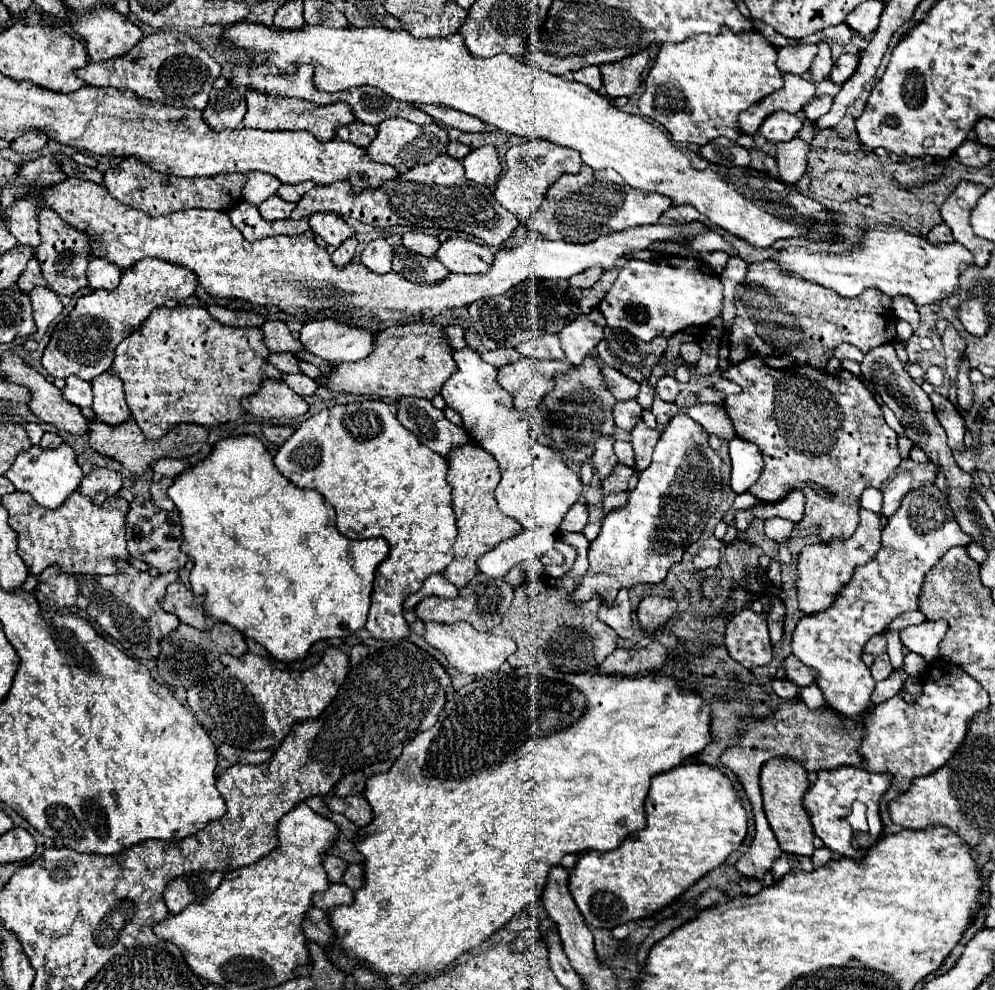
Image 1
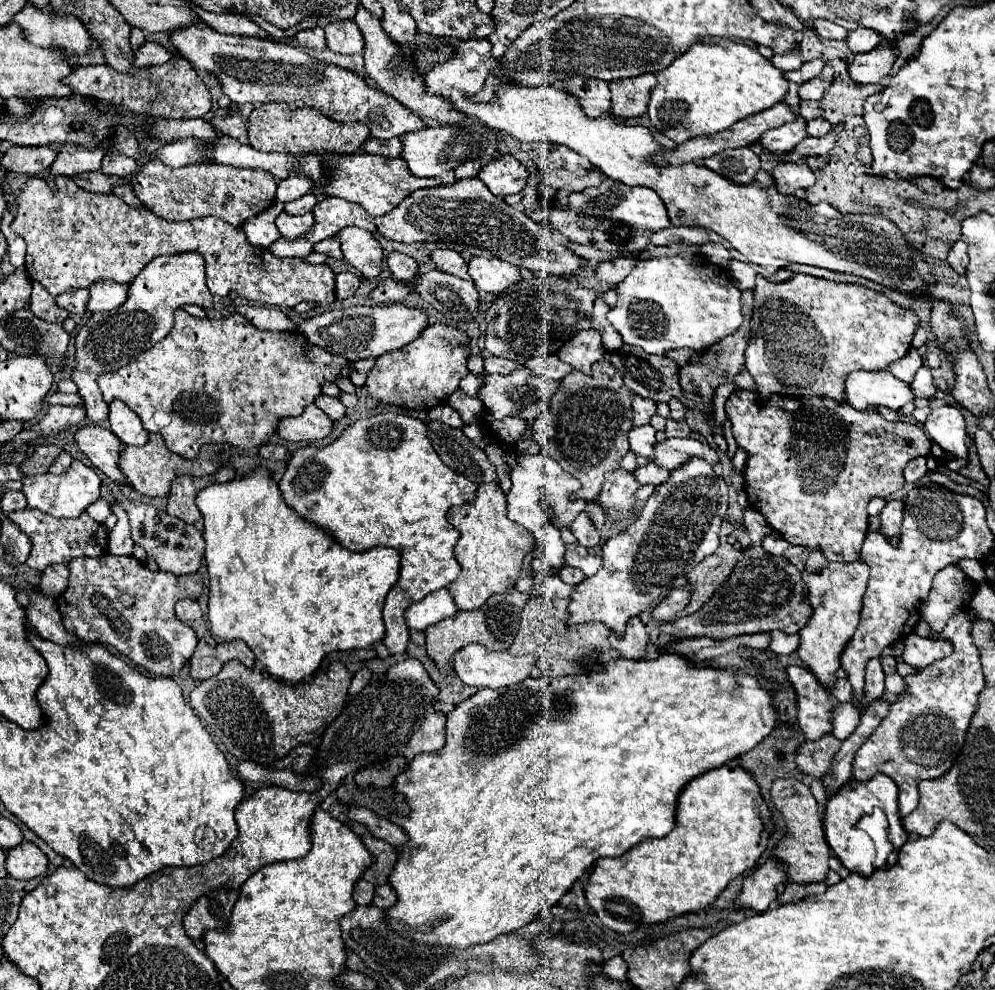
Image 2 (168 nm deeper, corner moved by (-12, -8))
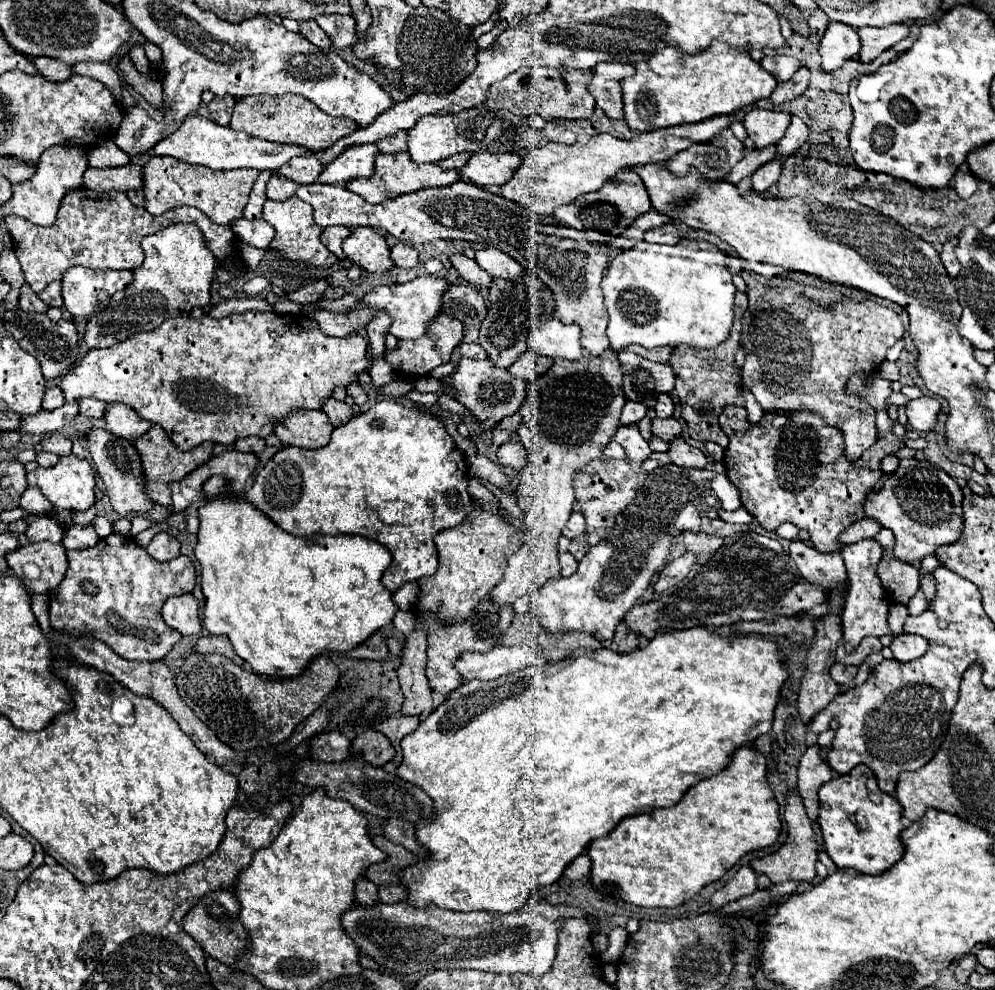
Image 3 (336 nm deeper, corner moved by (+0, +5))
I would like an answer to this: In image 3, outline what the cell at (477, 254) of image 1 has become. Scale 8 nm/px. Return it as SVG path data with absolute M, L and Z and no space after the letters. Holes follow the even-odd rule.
M483 248L483 250L477 250L475 252L475 262L485 270L489 272L493 278L507 278L507 280L513 280L517 278L523 268L517 260L513 260L511 256L507 256L505 252L497 250L497 248Z

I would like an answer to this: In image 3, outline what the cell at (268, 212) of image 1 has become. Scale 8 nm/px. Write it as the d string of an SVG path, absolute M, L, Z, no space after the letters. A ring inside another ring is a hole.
M297 196L285 200L285 202L273 202L267 200L263 206L263 220L269 222L275 228L275 238L271 240L271 248L277 252L283 252L283 256L291 262L299 262L299 264L311 264L311 266L333 266L339 258L333 256L321 242L319 242L319 234L321 228L313 222L313 208L299 200Z

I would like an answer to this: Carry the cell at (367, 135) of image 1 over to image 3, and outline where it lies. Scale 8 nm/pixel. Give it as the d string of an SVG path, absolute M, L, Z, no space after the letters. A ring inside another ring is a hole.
M395 132L379 142L375 142L375 146L379 148L379 152L383 154L395 154L395 152L401 152L401 150L407 150L405 148L405 132Z

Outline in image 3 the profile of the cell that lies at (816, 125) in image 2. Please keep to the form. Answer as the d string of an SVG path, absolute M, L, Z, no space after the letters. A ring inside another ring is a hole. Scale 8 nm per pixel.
M793 116L791 124L789 124L789 128L785 132L785 136L777 142L777 146L779 146L777 158L787 158L787 156L795 154L805 144L807 136L809 136L807 124L799 116Z

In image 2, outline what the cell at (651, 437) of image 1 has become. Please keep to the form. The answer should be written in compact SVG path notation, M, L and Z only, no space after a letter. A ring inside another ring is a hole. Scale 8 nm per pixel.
M665 439L661 443L655 445L655 459L653 463L657 463L663 469L679 469L681 465L685 465L685 461L699 457L703 461L707 461L709 465L715 465L719 461L715 449L711 449L707 443L695 441L695 439Z

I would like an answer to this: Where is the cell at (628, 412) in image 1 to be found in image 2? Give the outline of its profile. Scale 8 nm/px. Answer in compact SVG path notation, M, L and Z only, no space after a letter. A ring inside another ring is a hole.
M651 425L633 427L629 431L629 449L637 457L645 457L645 459L651 461L651 457L653 457L653 443L657 443L657 441L655 441L655 429Z

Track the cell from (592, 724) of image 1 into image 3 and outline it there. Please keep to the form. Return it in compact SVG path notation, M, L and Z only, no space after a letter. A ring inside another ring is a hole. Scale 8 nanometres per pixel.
M689 628L689 630L665 630L657 634L645 648L637 648L633 652L613 652L607 648L577 648L573 656L547 662L543 666L531 666L521 672L513 672L509 676L501 676L497 680L469 680L463 682L457 690L453 690L447 700L433 710L415 732L407 734L401 740L403 762L397 768L397 776L411 784L423 788L423 792L433 800L433 816L427 820L415 822L415 838L419 846L427 852L427 856L407 868L401 868L399 880L405 886L405 902L415 908L439 906L445 910L457 912L473 912L487 910L497 914L507 914L519 910L533 888L553 884L563 870L585 852L587 844L595 838L605 838L623 818L635 814L649 814L657 808L669 808L681 800L681 796L703 778L717 774L727 762L731 752L739 746L751 744L757 736L769 732L773 724L773 710L779 700L779 690L787 678L787 670L783 668L785 656L779 648L755 636L719 636L709 634L705 628Z

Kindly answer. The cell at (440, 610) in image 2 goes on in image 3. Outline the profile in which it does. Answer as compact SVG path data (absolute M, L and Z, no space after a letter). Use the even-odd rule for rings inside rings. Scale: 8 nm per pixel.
M211 476L205 482L205 496L207 502L199 508L201 526L195 544L205 596L203 626L209 634L227 634L237 656L249 662L253 672L279 678L299 676L321 650L349 652L375 630L391 624L397 608L415 610L421 596L417 582L401 586L393 594L393 600L391 592L381 584L381 576L391 564L391 552L383 544L359 534L323 538L293 536L249 500L227 496L225 476Z

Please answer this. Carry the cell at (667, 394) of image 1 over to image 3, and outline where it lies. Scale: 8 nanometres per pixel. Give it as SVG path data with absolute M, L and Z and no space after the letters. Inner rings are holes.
M663 394L663 396L657 396L657 406L655 406L655 410L657 410L657 416L659 418L669 418L669 416L673 416L673 400L671 400L671 396L669 394Z

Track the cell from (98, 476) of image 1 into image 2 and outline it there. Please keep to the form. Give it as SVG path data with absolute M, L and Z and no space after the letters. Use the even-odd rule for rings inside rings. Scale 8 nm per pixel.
M99 499L99 501L95 501L95 503L87 509L87 515L89 515L93 521L103 523L103 521L111 515L111 507L109 507L109 503L107 503L105 499Z

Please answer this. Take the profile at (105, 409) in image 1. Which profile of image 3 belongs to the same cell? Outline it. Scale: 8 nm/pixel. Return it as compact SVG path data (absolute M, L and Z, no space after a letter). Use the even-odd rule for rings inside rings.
M113 402L107 406L105 424L111 434L125 440L135 440L137 436L143 436L151 428L151 422L137 416L137 412L123 402Z

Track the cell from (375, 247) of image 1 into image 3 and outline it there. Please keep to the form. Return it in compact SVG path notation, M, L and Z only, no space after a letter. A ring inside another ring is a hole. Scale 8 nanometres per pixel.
M399 242L391 248L391 260L399 268L413 268L417 264L417 250L411 244Z

